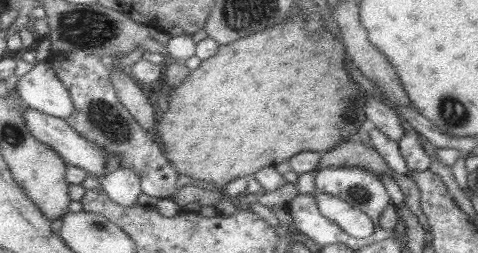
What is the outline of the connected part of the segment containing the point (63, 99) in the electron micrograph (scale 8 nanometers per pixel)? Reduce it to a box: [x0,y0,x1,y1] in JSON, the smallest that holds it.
[18,58,80,119]

